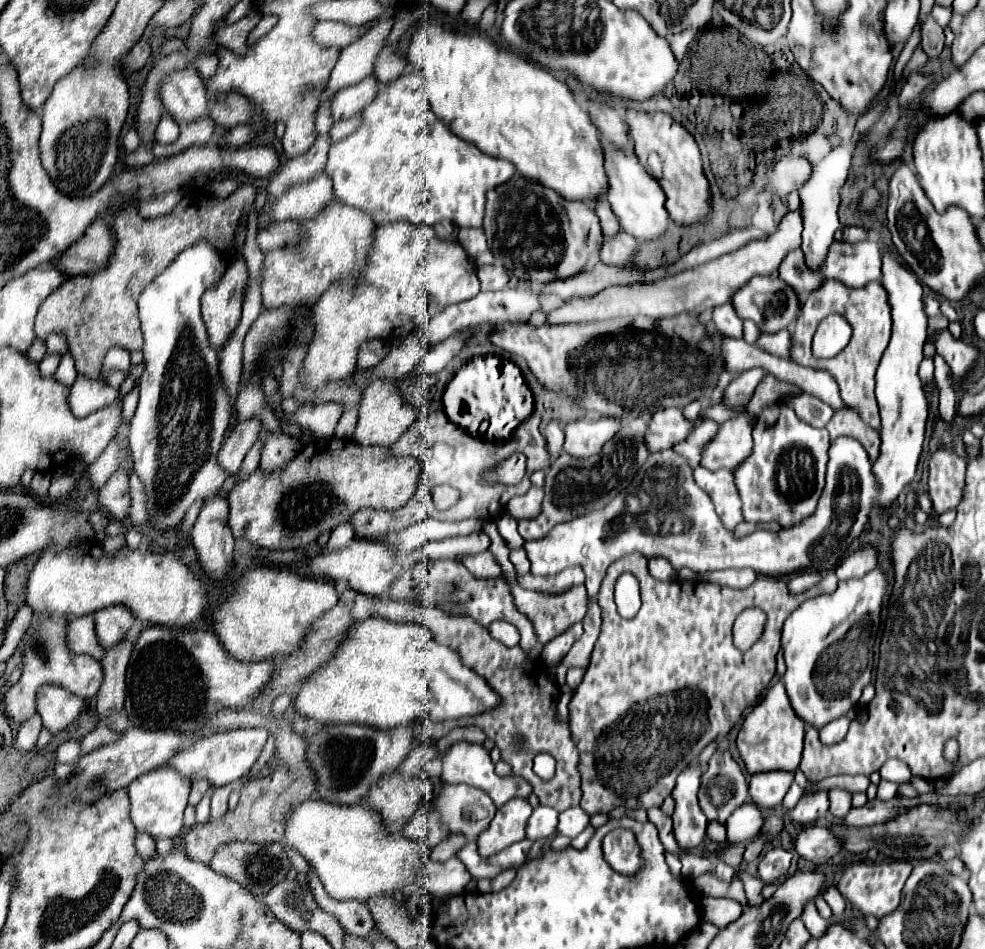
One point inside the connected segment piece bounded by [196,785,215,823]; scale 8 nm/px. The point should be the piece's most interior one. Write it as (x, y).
(203, 807)

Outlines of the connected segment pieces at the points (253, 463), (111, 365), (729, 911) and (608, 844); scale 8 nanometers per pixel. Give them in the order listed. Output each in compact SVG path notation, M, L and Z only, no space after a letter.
M258 440L258 442L248 450L248 454L246 454L246 458L244 458L242 466L240 466L238 480L246 480L246 478L250 476L250 472L258 468L258 464L260 464L260 450L262 450L262 442Z
M108 350L106 356L104 356L100 380L106 382L106 376L108 376L108 372L112 372L112 370L128 372L128 368L130 368L130 352L128 352L128 350Z
M708 896L708 898L702 900L702 906L706 908L704 920L712 922L718 928L728 926L730 922L738 920L740 914L742 914L742 904L738 900L732 900L732 898L712 898L712 896Z
M612 830L604 838L604 858L616 868L620 874L632 874L640 870L640 848L636 838L628 830Z

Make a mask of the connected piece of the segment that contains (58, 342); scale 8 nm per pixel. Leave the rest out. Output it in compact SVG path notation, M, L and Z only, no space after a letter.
M52 334L48 340L46 340L46 354L66 354L68 352L68 346L64 344L64 336L56 336Z

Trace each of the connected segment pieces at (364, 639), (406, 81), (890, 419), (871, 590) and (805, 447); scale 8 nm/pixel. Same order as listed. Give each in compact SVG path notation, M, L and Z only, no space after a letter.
M372 618L364 620L344 640L340 652L324 668L300 684L294 706L300 716L318 720L320 724L366 724L380 730L394 730L396 726L416 726L426 720L444 722L476 716L488 708L498 708L502 704L500 700L500 694L490 688L484 676L468 668L454 648L436 642L436 634L424 624L396 624L384 618Z
M402 74L378 90L372 104L364 110L362 126L330 146L324 172L334 182L336 198L348 206L370 212L376 224L398 220L412 224L438 224L442 220L450 220L460 228L480 228L484 220L486 192L512 180L516 174L512 164L492 160L492 156L480 152L472 142L456 136L448 124L432 112L424 78L420 74Z
M884 248L882 260L882 284L888 288L888 300L892 304L892 340L884 350L882 362L876 372L876 400L880 406L882 416L882 430L880 430L880 456L874 462L876 480L880 480L880 500L878 506L890 506L900 490L914 478L922 442L924 442L924 428L928 418L928 404L922 392L922 382L918 378L918 366L924 358L922 346L926 340L928 322L922 312L922 286L914 272L902 266L888 248Z
M876 568L872 572L868 572L864 578L860 580L844 580L838 584L836 592L834 594L822 594L822 596L816 596L816 598L810 598L806 600L804 604L800 604L790 616L788 620L784 622L784 632L782 632L782 646L784 646L784 660L786 660L786 674L782 676L784 680L784 686L786 686L786 692L788 692L788 698L792 702L792 708L796 710L796 714L806 720L808 724L812 724L814 728L822 728L824 724L844 716L850 708L854 708L860 700L860 694L864 690L864 686L870 684L872 680L872 668L874 668L874 636L878 632L878 626L880 626L880 610L882 610L882 604L884 604L884 598L886 598L886 590L888 590L888 572L882 570L882 568Z
M784 396L784 404L776 402L766 408L762 408L760 416L754 424L754 450L752 456L734 472L736 486L740 490L742 502L744 502L744 520L748 522L770 522L776 520L780 526L788 528L788 524L796 524L796 520L802 520L804 516L810 516L816 510L820 492L824 488L824 472L828 462L828 430L816 430L796 418L794 410L786 404L790 396Z

